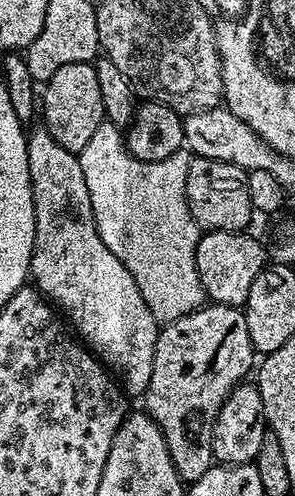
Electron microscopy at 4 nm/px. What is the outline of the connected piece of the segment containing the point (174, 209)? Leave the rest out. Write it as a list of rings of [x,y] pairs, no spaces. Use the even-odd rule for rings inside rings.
[[[106,119],[94,130],[94,135],[86,139],[86,147],[82,147],[78,156],[82,175],[86,179],[86,191],[90,191],[98,235],[102,235],[102,243],[106,243],[108,250],[122,259],[126,271],[134,275],[134,283],[138,283],[138,291],[142,291],[142,299],[146,299],[146,307],[150,307],[157,322],[177,321],[179,317],[201,308],[206,298],[198,279],[196,248],[202,230],[194,223],[186,199],[189,154],[181,151],[170,155],[170,159],[140,161],[126,147],[126,137],[121,126]]]

